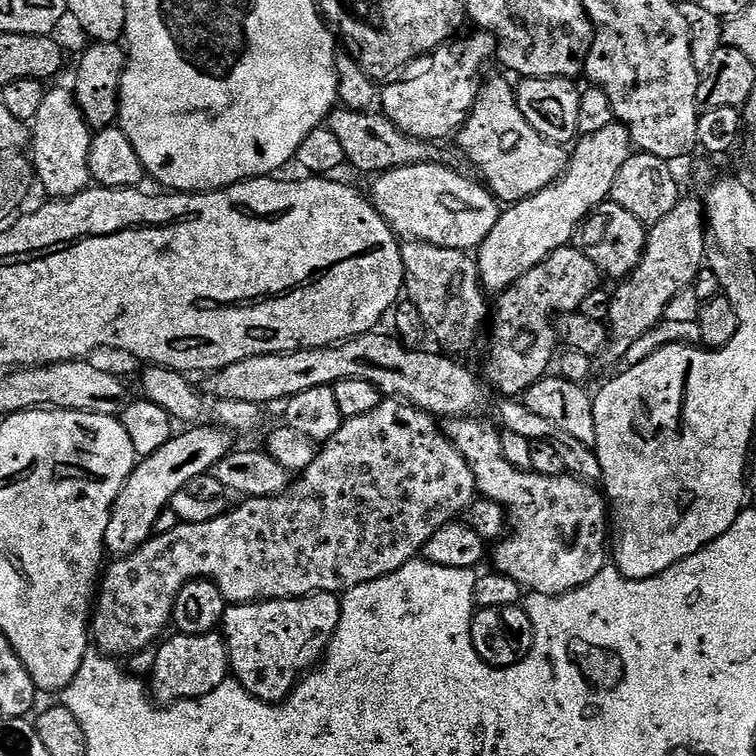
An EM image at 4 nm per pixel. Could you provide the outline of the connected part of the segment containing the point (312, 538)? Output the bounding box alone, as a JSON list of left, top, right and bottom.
[90,398,478,658]

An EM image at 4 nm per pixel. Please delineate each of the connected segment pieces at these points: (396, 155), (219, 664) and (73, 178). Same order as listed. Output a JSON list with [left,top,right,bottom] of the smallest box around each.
[[326,106,453,174],[150,631,229,706],[30,88,93,200]]

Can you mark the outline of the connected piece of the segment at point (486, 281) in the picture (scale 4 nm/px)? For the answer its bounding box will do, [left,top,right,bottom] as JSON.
[474,122,632,294]

